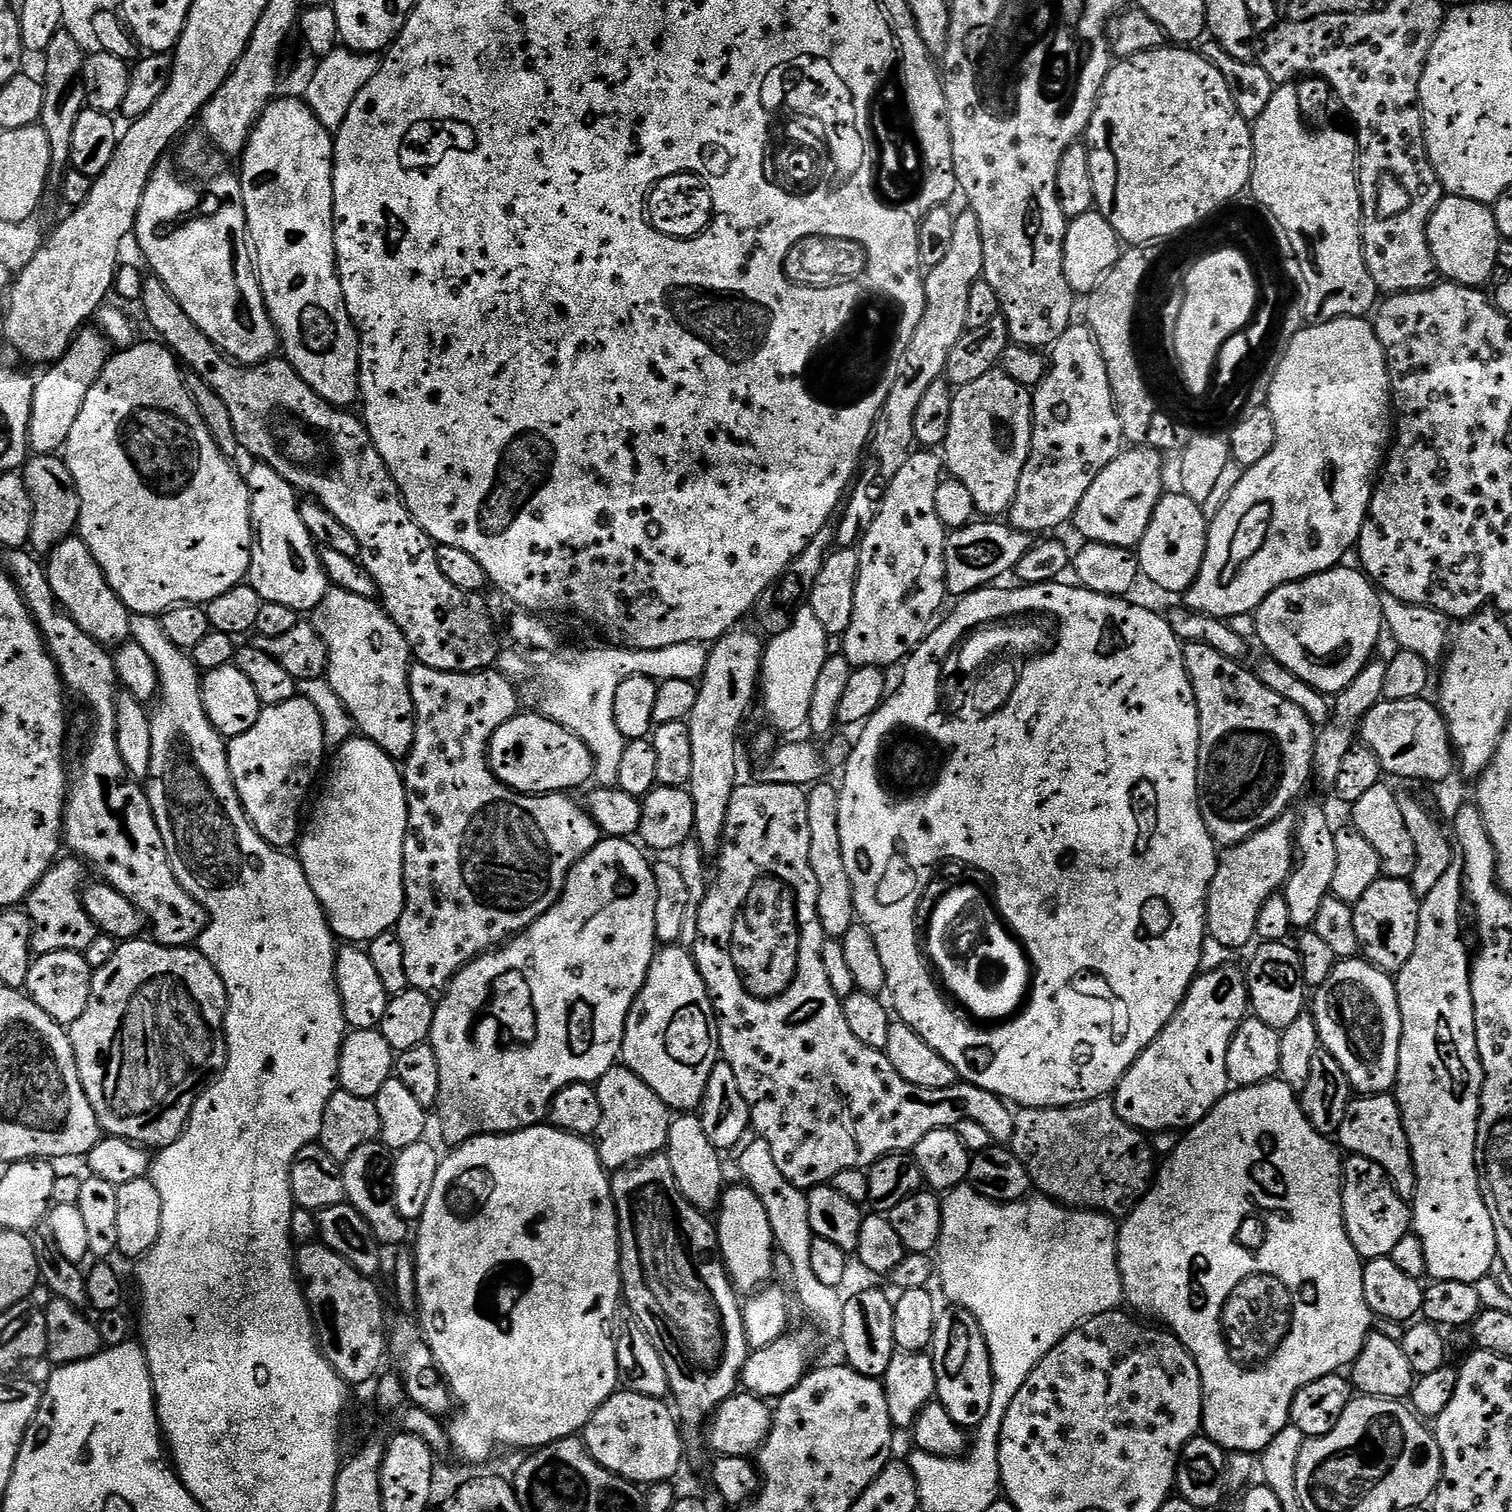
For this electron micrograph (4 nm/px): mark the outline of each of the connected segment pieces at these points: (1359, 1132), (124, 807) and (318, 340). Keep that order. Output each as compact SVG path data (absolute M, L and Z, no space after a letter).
M1360 1094L1353 1098L1346 1106L1346 1118L1342 1118L1338 1144L1345 1153L1370 1158L1370 1162L1378 1162L1378 1166L1382 1166L1382 1170L1395 1186L1396 1193L1403 1200L1411 1201L1415 1197L1416 1167L1408 1135L1404 1129L1400 1104L1395 1095L1365 1096Z
M12 550L7 553L7 556L6 571L15 580L20 595L23 596L24 602L28 606L28 611L36 619L36 625L40 627L40 633L44 635L44 644L54 658L65 689L69 693L77 692L84 699L83 707L87 709L94 721L90 739L86 744L88 749L85 750L84 761L80 764L80 773L77 776L75 773L74 779L71 781L64 810L64 836L67 847L69 844L72 847L69 849L75 855L91 865L95 871L97 868L100 871L99 879L101 881L111 884L114 890L118 890L118 894L130 898L130 902L134 902L138 906L138 910L150 925L151 935L157 944L164 944L167 948L187 948L195 945L208 925L208 911L176 881L176 875L166 854L166 842L162 842L162 834L156 825L147 791L142 787L141 781L135 780L128 773L126 762L122 762L122 754L118 754L116 661L105 645L84 633L61 608L54 590L50 590L45 565L41 561L39 564L35 560L37 557L31 551Z
M288 96L277 98L266 106L259 122L252 127L248 144L239 157L240 172L238 179L242 186L242 202L246 210L246 222L251 247L254 249L254 263L256 275L260 277L260 289L264 295L264 305L272 325L276 328L279 347L293 370L303 378L309 386L326 402L335 408L351 409L352 403L360 400L360 337L356 335L356 326L352 323L350 314L346 310L344 291L340 285L340 276L336 272L336 247L334 246L334 182L332 181L332 157L334 155L334 136L318 122L318 118L310 110L310 106L300 98Z

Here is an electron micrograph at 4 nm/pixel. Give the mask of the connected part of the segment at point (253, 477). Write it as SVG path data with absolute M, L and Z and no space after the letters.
M256 463L246 477L252 496L252 557L247 583L258 590L265 604L278 602L290 610L311 614L330 590L328 576L322 570L318 545L302 522L296 489L269 464Z

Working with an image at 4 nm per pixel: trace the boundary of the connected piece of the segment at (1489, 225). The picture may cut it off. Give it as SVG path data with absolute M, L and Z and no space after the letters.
M1445 195L1433 210L1431 218L1428 219L1428 245L1436 263L1436 272L1445 281L1464 284L1467 288L1480 288L1491 278L1492 271L1497 271L1496 259L1498 250L1502 247L1502 237L1489 205L1474 202L1470 198Z

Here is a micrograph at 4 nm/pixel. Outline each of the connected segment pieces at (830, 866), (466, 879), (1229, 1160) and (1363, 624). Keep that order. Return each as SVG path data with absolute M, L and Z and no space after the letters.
M817 782L807 789L806 818L810 818L810 870L818 878L818 922L825 937L843 938L846 930L857 923L858 917L850 874L846 874L846 862L842 862L842 838L838 834L838 802L840 794L835 783Z
M413 663L408 669L408 681L410 682L410 694L414 702L414 714L416 715L416 733L414 734L412 749L408 752L402 764L404 789L408 795L408 829L406 830L406 838L404 839L404 913L401 914L400 923L396 925L394 931L396 937L402 942L402 954L406 954L406 978L408 979L408 987L417 988L419 992L440 994L447 989L448 983L451 982L468 963L484 955L485 952L491 952L507 944L513 936L519 936L520 933L525 932L535 920L542 918L542 914L546 914L546 910L550 910L558 903L562 890L564 889L564 883L568 877L568 871L570 871L587 852L594 850L594 846L600 843L602 839L602 833L600 827L592 820L592 816L588 813L587 807L585 807L581 801L579 804L578 801L571 800L571 795L563 792L549 792L547 796L530 796L522 792L516 792L513 788L507 788L505 784L492 773L491 768L488 767L488 744L492 740L494 730L498 730L498 726L502 726L502 722L510 722L510 718L518 715L522 708L522 705L520 705L520 696L516 693L517 685L505 677L503 673L497 670L485 670L482 672L443 672L442 670L434 670L425 664Z
M1279 1078L1229 1091L1213 1106L1210 1114L1202 1118L1202 1122L1187 1129L1185 1136L1188 1137L1177 1148L1175 1145L1163 1161L1164 1169L1155 1173L1147 1194L1136 1203L1133 1212L1123 1217L1119 1225L1116 1245L1124 1300L1132 1303L1137 1313L1145 1312L1156 1319L1153 1321L1166 1326L1167 1331L1176 1336L1194 1358L1204 1391L1203 1435L1209 1436L1225 1453L1259 1454L1266 1446L1270 1446L1270 1442L1274 1442L1274 1434L1289 1427L1290 1406L1296 1391L1318 1378L1337 1375L1355 1364L1362 1354L1362 1346L1369 1332L1373 1331L1374 1317L1362 1290L1365 1261L1361 1260L1358 1250L1354 1250L1354 1242L1350 1242L1350 1234L1344 1225L1342 1156L1329 1137L1310 1126L1300 1105L1297 1089Z
M1337 566L1329 572L1319 572L1313 576L1307 576L1305 580L1296 580L1292 584L1283 584L1281 588L1275 588L1256 609L1255 639L1260 640L1263 651L1272 656L1290 674L1302 678L1314 690L1325 694L1335 694L1346 690L1350 682L1364 669L1369 660L1373 659L1376 643L1380 640L1380 632L1385 631L1386 625L1382 606L1380 605L1381 593L1375 584L1364 575L1363 571L1355 567L1344 568Z

